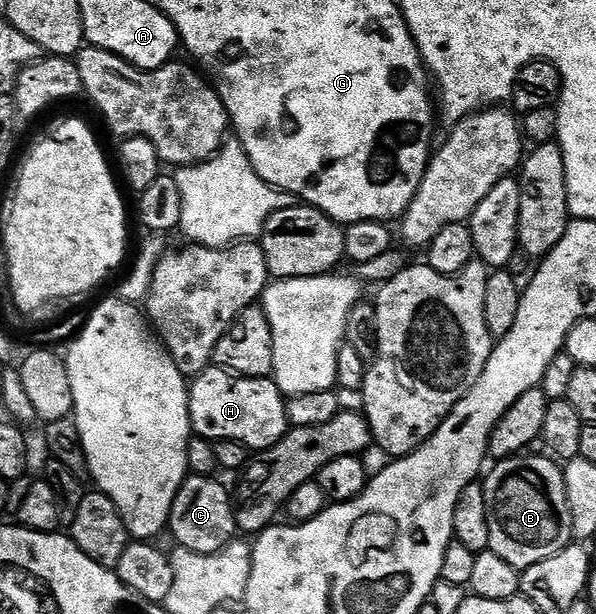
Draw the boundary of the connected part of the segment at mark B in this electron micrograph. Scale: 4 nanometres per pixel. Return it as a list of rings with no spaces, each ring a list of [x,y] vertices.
[[[520,454],[498,461],[487,480],[482,481],[485,518],[489,522],[489,550],[497,554],[497,558],[505,558],[509,566],[520,570],[537,566],[537,562],[545,562],[545,558],[553,558],[553,554],[560,552],[573,540],[562,467],[550,455],[531,455]]]

